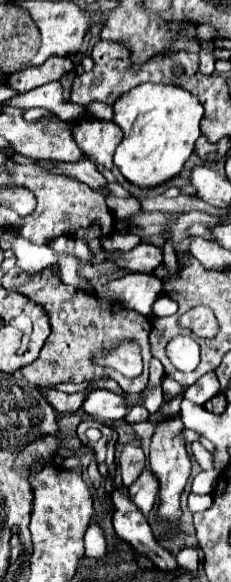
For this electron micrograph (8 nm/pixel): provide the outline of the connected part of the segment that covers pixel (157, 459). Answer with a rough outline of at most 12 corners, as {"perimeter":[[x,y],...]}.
{"perimeter":[[179,415],[155,423],[149,467],[159,479],[159,517],[181,519],[191,461]]}

